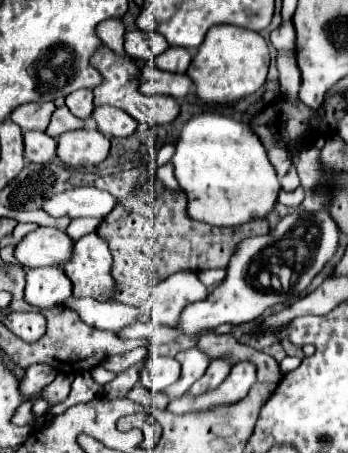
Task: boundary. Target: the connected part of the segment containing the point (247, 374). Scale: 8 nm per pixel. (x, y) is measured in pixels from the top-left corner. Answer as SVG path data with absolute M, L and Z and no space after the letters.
M240 361L232 367L230 375L224 379L224 383L220 387L216 387L212 393L204 393L200 397L182 395L178 399L170 399L166 409L170 409L170 413L184 415L184 413L190 413L192 409L230 405L230 403L242 401L254 383L256 383L256 365L250 361Z

